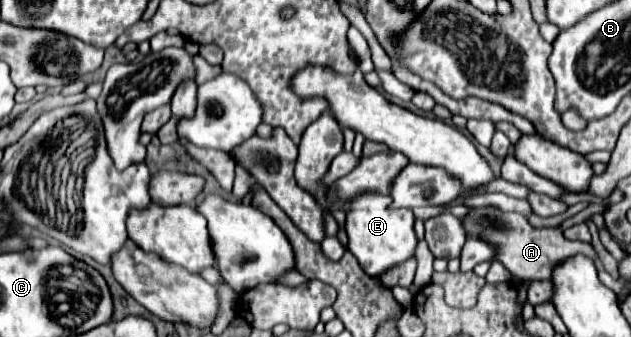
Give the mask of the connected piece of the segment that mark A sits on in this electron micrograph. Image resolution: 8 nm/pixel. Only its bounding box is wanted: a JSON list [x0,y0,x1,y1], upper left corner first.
[461,206,597,280]

